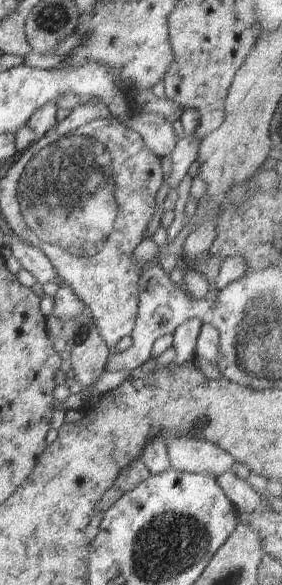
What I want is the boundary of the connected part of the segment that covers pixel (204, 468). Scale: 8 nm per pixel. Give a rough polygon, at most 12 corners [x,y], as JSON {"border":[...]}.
{"border":[[175,435],[171,466],[182,472],[230,472],[235,458],[216,443]]}

